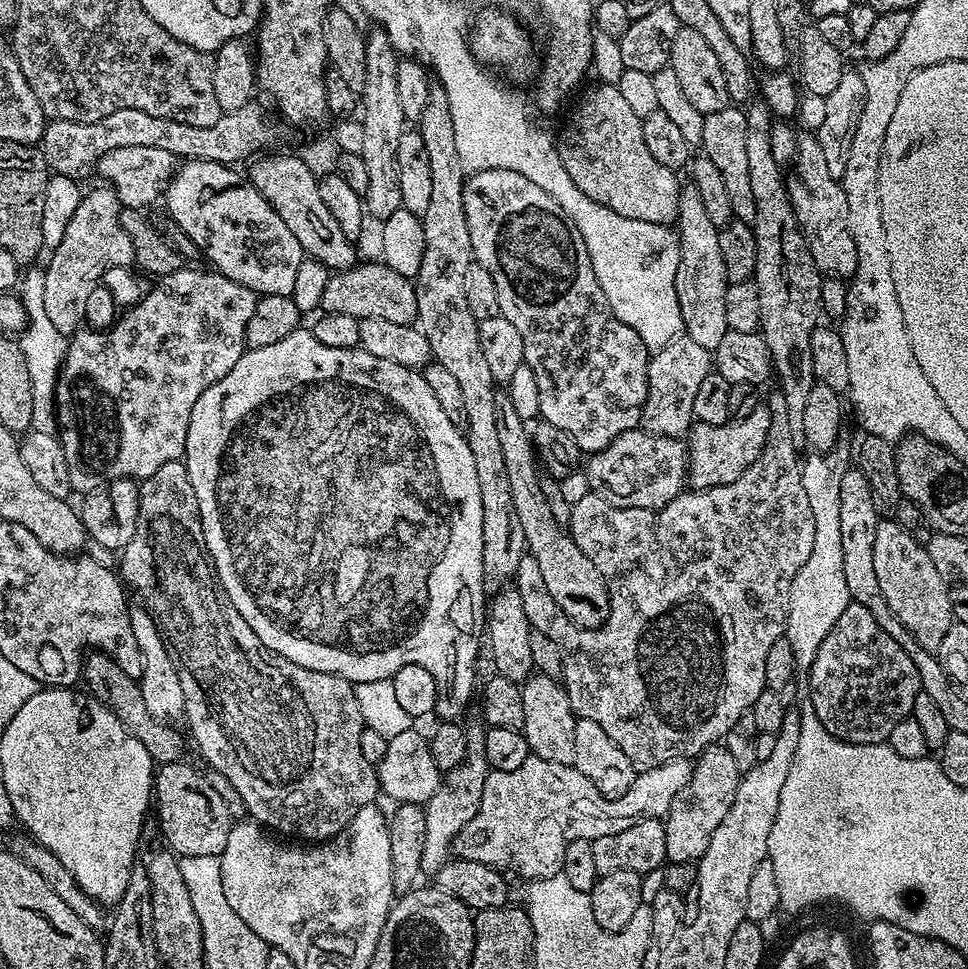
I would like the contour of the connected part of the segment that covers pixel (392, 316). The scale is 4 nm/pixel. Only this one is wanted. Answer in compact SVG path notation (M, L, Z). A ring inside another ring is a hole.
M383 262L360 264L345 272L336 272L320 292L321 309L334 314L350 314L355 320L386 318L386 322L412 324L417 319L416 285L411 279L395 273Z

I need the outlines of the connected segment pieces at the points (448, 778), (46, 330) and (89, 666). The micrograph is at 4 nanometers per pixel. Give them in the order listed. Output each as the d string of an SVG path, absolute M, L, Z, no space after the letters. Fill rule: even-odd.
M483 723L468 724L467 728L468 752L461 764L454 766L450 771L443 773L438 790L428 799L424 808L426 814L426 842L422 846L421 873L434 874L450 859L452 839L478 814L478 806L482 802L482 790L486 786L486 778L490 771L484 753L484 734L486 731Z
M37 270L28 277L23 277L24 289L18 292L24 301L24 309L28 315L27 325L19 337L22 354L26 354L26 366L30 370L30 390L34 397L34 418L32 428L36 430L52 430L57 427L56 385L60 383L60 371L64 369L64 359L68 353L69 337L58 334L58 330L50 323L44 305L44 273Z
M89 651L83 659L82 680L83 683L88 683L86 688L91 696L108 707L124 723L124 727L132 736L138 738L142 746L146 746L150 758L157 765L175 764L181 759L180 736L172 729L175 727L171 723L153 718L150 710L146 710L146 702L142 702L142 690L138 680L127 677L118 663L112 661L108 655L104 652Z

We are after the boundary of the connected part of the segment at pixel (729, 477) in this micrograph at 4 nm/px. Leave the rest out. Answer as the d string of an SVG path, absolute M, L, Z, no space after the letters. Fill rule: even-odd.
M761 402L747 418L729 420L722 426L693 423L686 436L686 480L693 489L703 490L714 486L726 486L738 478L762 454L762 446L766 446L766 434L770 434L770 410L767 403Z

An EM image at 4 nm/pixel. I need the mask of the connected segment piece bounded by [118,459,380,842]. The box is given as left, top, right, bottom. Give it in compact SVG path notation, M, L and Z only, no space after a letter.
M183 459L166 462L166 466L158 466L154 474L143 477L139 481L140 505L138 506L138 526L134 530L134 538L122 549L122 555L118 560L118 572L125 583L133 584L140 594L143 607L148 609L152 619L160 628L164 639L176 662L178 678L182 682L182 694L184 695L184 716L188 720L188 728L196 739L202 755L208 759L208 768L213 772L221 772L230 780L231 785L241 795L242 802L247 808L247 815L255 823L265 829L277 828L288 836L301 836L304 842L323 842L331 840L338 835L362 810L362 806L373 803L380 792L380 783L376 777L374 765L362 758L361 743L359 736L364 730L364 719L358 710L358 698L352 681L336 676L332 672L315 672L309 668L298 666L289 660L283 661L284 672L268 672L264 665L265 649L260 647L260 640L250 630L246 618L234 610L234 606L228 601L228 595L218 587L216 573L213 569L211 559L206 555L204 546L204 531L200 521L198 510L198 498L194 494L194 486L190 482L188 466Z

